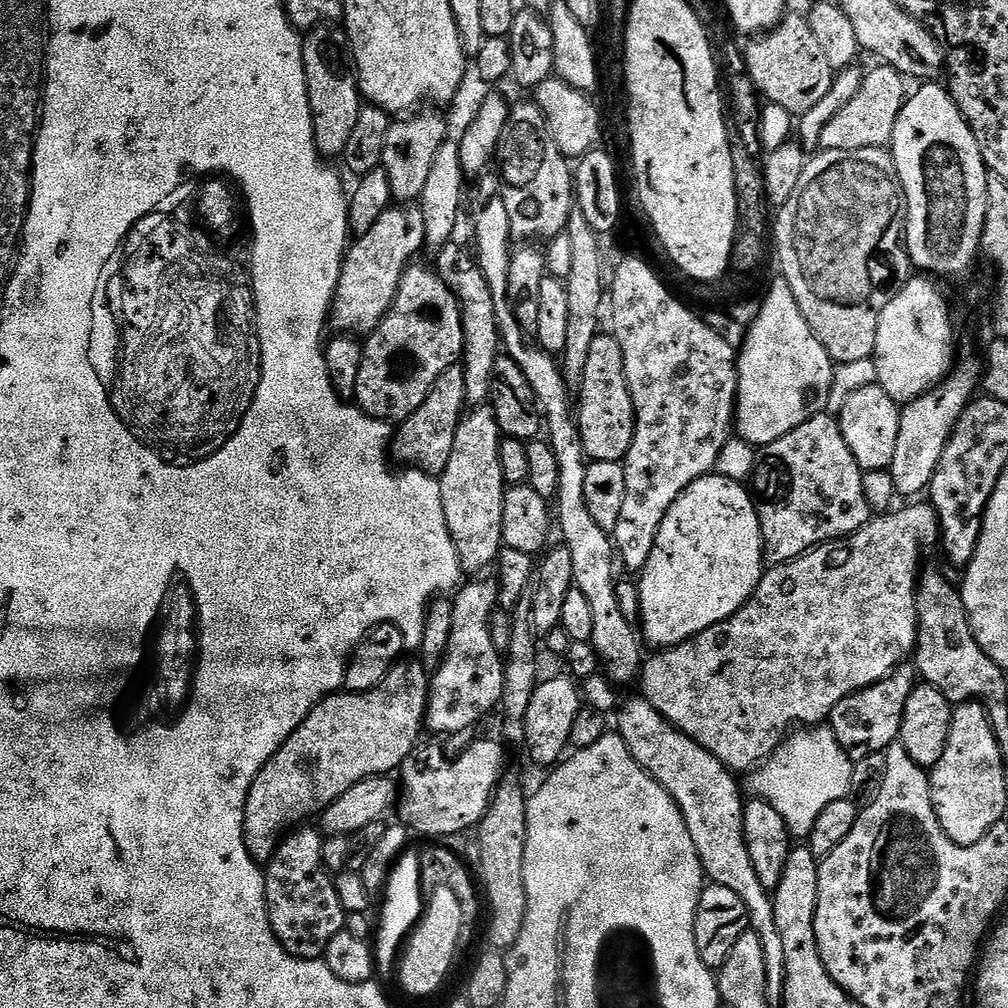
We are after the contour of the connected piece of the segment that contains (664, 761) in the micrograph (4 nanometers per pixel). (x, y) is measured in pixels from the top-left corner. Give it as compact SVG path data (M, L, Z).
M643 698L619 705L620 736L623 747L634 763L666 789L680 807L680 815L688 827L692 850L700 861L703 875L711 883L734 890L744 904L751 931L760 937L766 964L766 1000L770 1005L781 1003L784 995L784 955L781 939L774 926L771 895L762 886L744 841L744 804L736 789L733 773L704 748L671 727Z

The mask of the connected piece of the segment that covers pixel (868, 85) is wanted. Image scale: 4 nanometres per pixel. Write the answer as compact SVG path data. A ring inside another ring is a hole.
M879 67L873 72L864 72L864 81L858 94L854 94L854 98L850 98L850 102L846 102L846 106L842 106L842 110L838 110L830 122L826 122L818 141L821 149L825 146L842 146L842 152L849 152L852 146L858 150L858 146L884 148L891 145L894 122L906 99L906 82L898 82L900 76L894 76L892 68Z

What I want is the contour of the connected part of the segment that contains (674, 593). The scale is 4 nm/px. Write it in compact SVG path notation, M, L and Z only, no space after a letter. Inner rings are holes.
M709 474L693 482L662 518L662 526L656 531L650 558L638 573L640 624L644 627L645 638L653 644L653 649L667 650L690 642L707 628L730 619L742 605L747 604L756 595L756 587L766 571L763 546L756 505L749 489L741 481Z

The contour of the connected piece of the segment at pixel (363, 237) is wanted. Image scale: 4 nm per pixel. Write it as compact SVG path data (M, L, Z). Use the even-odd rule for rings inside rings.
M416 202L390 206L370 230L359 233L347 249L344 265L340 268L336 297L332 299L330 309L331 327L333 324L336 330L367 334L379 324L388 310L400 276L415 257L412 255L420 247L425 247L424 234L424 215Z

